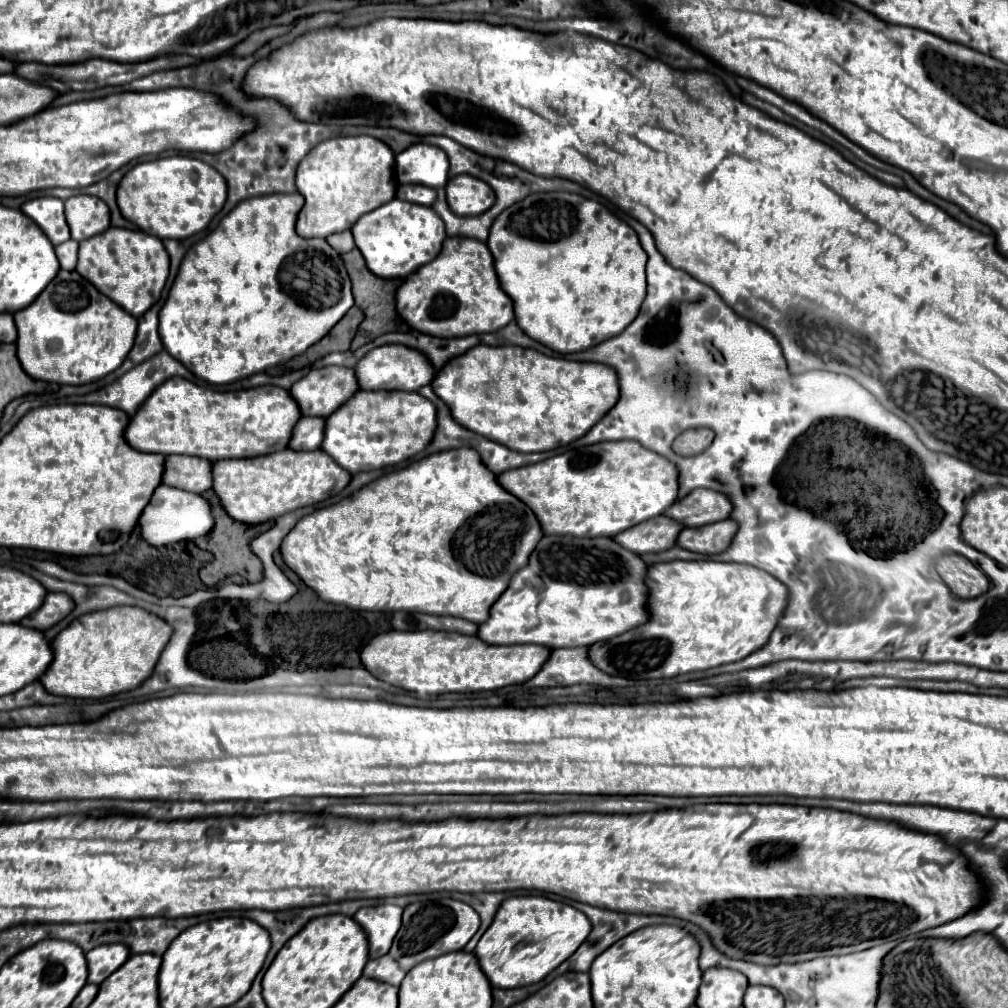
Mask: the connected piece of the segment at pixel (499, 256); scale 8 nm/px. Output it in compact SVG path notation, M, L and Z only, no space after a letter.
M542 192L542 194L530 194L528 198L524 198L522 202L516 202L514 206L506 208L492 224L490 228L490 238L488 238L488 248L494 256L494 266L496 266L496 274L500 280L500 286L504 288L504 292L512 298L514 302L514 314L516 314L516 322L518 326L534 340L542 342L544 346L552 348L554 352L560 354L572 354L572 352L582 352L588 350L612 336L618 336L618 332L622 332L638 314L640 304L644 302L646 296L646 252L642 250L642 246L638 244L638 236L636 232L622 222L620 218L616 218L606 206L602 206L600 202L588 200L580 194L572 194L572 192Z

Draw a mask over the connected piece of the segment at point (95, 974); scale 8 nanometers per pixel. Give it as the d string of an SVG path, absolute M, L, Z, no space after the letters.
M106 944L102 948L94 948L86 954L88 960L88 982L102 984L112 972L116 972L130 956L130 948L126 944Z

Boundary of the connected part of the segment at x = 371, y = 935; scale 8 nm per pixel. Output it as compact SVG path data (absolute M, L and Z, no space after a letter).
M380 904L370 908L360 908L354 920L364 928L370 942L370 958L388 954L392 940L402 924L402 908L392 904Z

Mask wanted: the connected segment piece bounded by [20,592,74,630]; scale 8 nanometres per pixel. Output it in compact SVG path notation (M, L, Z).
M50 592L42 604L40 610L24 618L20 624L28 628L38 628L38 630L48 630L54 624L58 624L62 618L66 618L74 610L74 602L70 596L62 592Z

